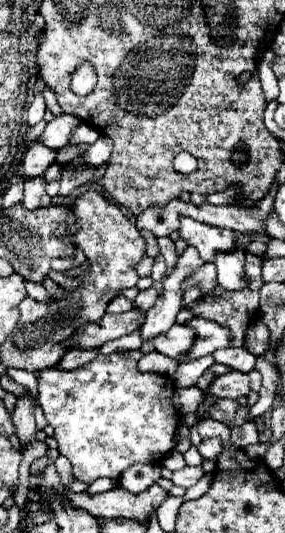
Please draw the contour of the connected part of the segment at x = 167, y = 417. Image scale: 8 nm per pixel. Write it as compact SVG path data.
M119 352L107 356L99 354L95 360L77 370L43 368L37 372L37 384L39 404L47 422L55 430L53 436L59 444L59 452L73 464L75 478L85 484L103 476L119 480L121 472L137 462L161 464L161 460L175 448L175 432L181 418L173 406L175 382L163 374L139 372L137 360L129 356L119 356Z

